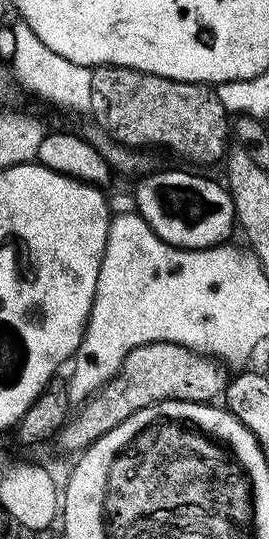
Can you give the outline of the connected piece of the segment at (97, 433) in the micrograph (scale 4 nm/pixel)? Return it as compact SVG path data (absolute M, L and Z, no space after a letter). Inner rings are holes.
M150 343L130 351L122 367L108 382L93 393L80 409L71 414L58 434L60 445L71 455L89 449L106 431L114 431L122 419L130 419L134 411L163 401L203 401L212 403L223 394L230 373L223 364L195 353L185 345ZM225 369L225 370L224 370Z

